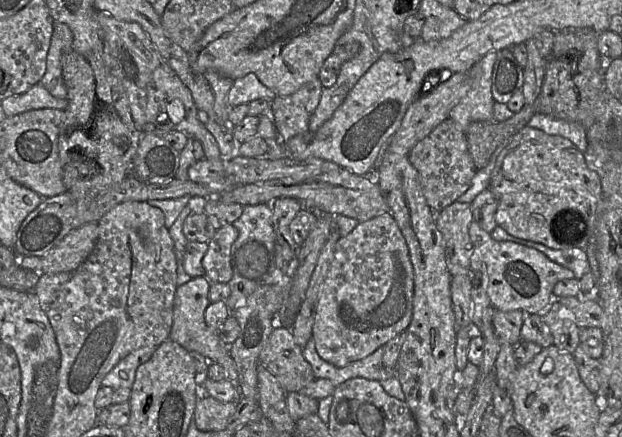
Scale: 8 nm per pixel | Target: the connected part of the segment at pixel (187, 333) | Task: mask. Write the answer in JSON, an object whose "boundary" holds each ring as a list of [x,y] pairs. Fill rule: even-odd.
{"boundary":[[[205,276],[192,278],[187,283],[178,286],[173,302],[173,320],[169,339],[180,344],[189,352],[196,351],[210,363],[221,365],[226,379],[230,380],[239,389],[238,373],[235,363],[226,346],[219,338],[218,331],[210,328],[205,322],[205,310],[210,304],[208,295],[211,282]]]}

